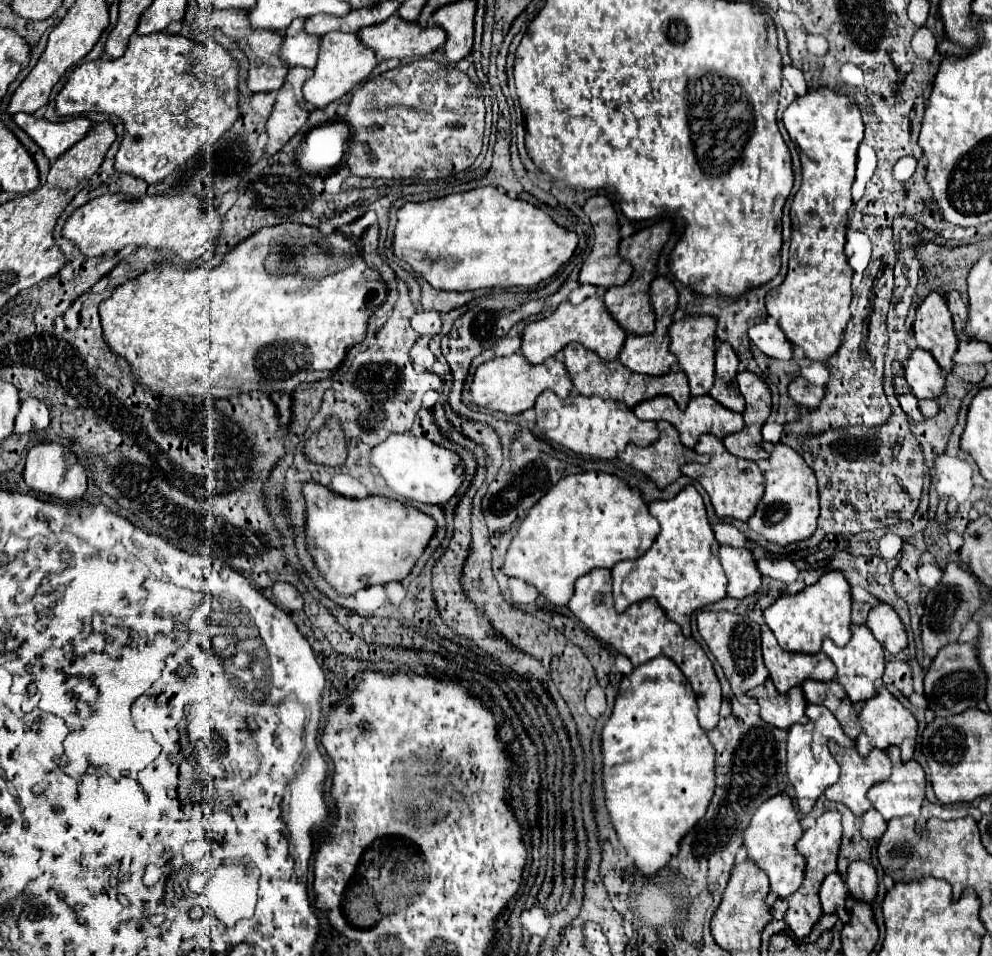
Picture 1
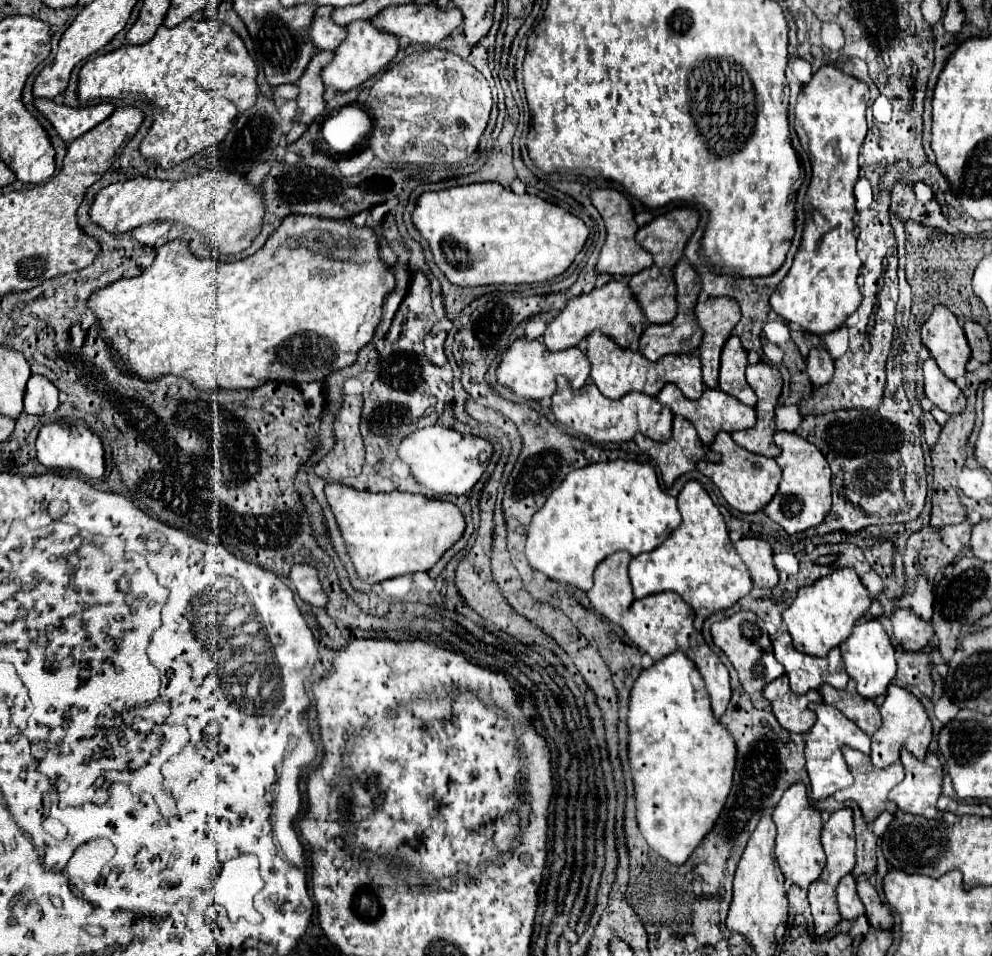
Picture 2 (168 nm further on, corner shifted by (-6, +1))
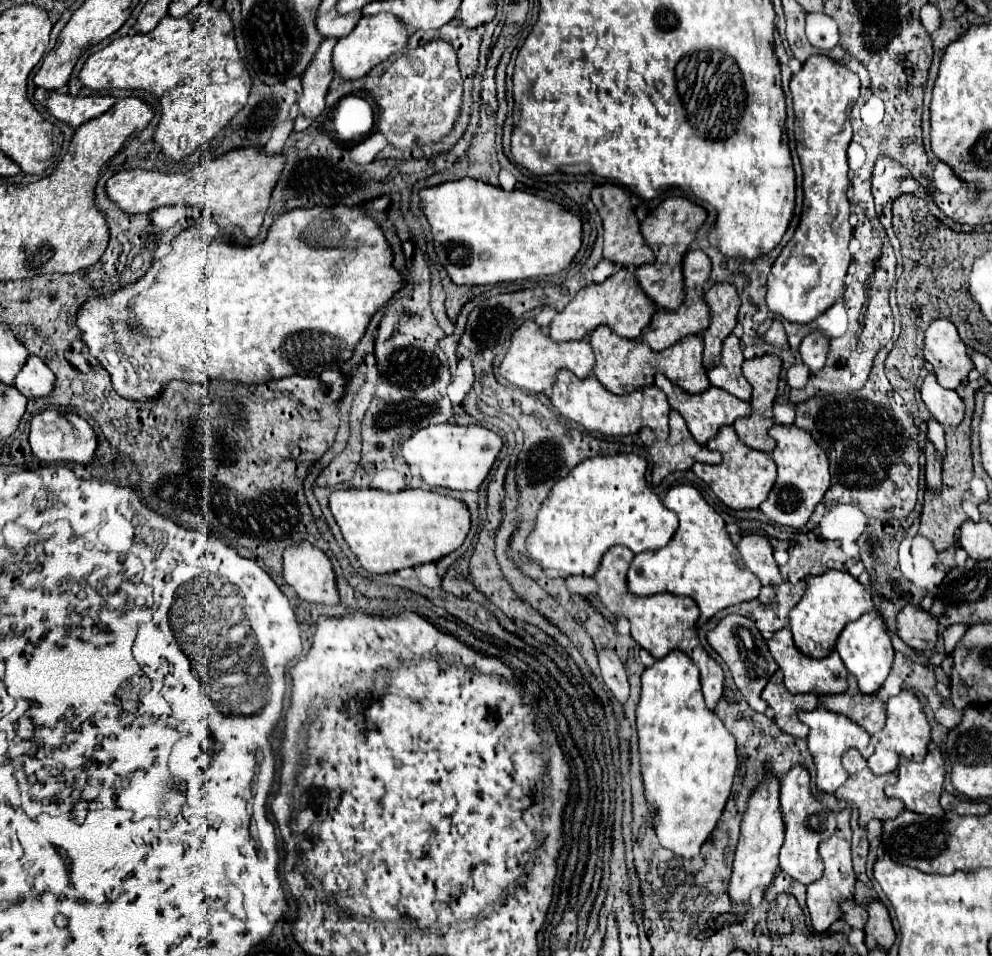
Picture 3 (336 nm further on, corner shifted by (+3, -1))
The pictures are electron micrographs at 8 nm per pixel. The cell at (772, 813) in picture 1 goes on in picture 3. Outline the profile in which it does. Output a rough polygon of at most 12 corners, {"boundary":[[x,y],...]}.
{"boundary":[[804,766],[780,788],[786,824],[780,868],[802,884],[824,874],[820,842],[836,816]]}

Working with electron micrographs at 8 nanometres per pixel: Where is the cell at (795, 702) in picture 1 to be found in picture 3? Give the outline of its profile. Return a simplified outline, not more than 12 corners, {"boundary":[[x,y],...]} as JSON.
{"boundary":[[778,670],[762,698],[774,708],[776,724],[794,738],[808,726],[798,710],[814,710],[816,694],[790,694]]}

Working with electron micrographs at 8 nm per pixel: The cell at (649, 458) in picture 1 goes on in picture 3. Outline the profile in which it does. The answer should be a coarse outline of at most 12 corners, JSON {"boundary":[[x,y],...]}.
{"boundary":[[670,412],[670,436],[654,442],[654,486],[694,462],[720,464],[696,444],[684,418]]}

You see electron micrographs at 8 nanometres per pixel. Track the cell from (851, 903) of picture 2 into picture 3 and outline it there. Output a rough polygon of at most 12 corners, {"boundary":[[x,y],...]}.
{"boundary":[[854,900],[842,902],[844,920],[852,928],[864,928],[868,912]]}

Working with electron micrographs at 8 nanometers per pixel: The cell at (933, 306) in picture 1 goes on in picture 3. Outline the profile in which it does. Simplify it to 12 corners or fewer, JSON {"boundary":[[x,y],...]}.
{"boundary":[[946,318],[926,330],[924,358],[938,382],[958,388],[974,368]]}

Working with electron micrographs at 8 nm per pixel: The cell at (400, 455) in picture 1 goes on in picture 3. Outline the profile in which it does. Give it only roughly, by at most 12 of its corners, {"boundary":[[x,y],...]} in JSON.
{"boundary":[[436,424],[402,446],[434,488],[478,490],[502,446],[484,426]]}

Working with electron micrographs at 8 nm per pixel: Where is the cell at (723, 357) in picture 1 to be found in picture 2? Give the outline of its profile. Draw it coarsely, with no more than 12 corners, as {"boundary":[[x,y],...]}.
{"boundary":[[731,336],[721,354],[719,388],[755,408],[745,380],[747,352]]}

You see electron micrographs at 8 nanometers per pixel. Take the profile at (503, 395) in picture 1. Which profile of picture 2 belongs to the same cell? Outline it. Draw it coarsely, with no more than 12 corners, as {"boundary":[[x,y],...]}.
{"boundary":[[515,340],[497,384],[525,400],[553,396],[563,374],[573,390],[589,378],[581,348],[549,352]]}

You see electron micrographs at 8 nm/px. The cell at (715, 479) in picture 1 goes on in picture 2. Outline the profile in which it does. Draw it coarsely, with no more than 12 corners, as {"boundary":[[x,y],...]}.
{"boundary":[[727,432],[709,446],[721,462],[697,462],[725,502],[765,508],[781,480],[773,458],[737,446]]}

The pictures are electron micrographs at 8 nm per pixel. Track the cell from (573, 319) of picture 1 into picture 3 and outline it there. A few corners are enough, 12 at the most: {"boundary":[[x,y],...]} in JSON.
{"boundary":[[620,268],[582,288],[550,324],[554,342],[600,324],[638,338],[656,304]]}

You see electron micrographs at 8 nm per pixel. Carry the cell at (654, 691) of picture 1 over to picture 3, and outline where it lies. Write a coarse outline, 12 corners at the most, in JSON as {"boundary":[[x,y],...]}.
{"boundary":[[674,650],[644,670],[636,724],[658,840],[694,858],[736,746]]}

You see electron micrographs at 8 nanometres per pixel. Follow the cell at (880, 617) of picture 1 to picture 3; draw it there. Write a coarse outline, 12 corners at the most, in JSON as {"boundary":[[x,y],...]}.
{"boundary":[[920,606],[898,614],[898,636],[918,652],[932,650],[938,620]]}

